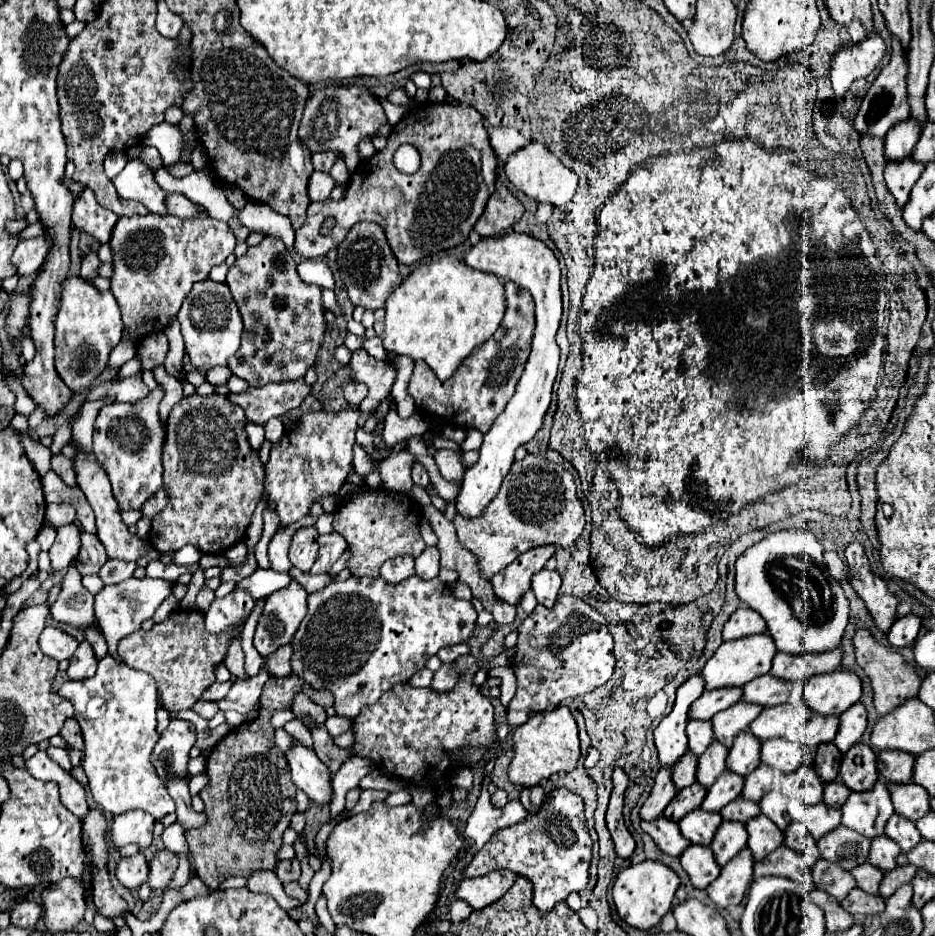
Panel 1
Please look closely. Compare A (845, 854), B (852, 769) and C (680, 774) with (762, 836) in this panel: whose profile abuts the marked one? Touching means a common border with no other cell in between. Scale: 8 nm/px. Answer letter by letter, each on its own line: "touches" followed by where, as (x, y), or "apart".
A: apart
B: apart
C: apart

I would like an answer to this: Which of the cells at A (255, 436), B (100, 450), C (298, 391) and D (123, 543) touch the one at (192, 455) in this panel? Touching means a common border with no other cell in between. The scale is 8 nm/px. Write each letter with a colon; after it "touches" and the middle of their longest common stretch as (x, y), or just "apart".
A: touches (247, 438)
B: touches (161, 456)
C: touches (238, 406)
D: touches (150, 543)

